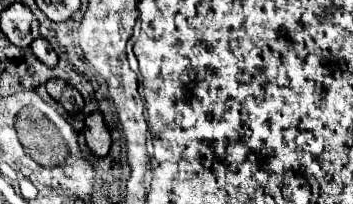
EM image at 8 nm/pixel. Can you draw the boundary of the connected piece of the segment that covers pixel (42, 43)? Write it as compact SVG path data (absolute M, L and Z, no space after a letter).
M37 38L37 40L31 44L31 50L33 50L33 54L35 54L45 66L49 66L49 68L55 68L55 66L57 66L57 54L55 54L55 50L51 48L51 44L49 44L47 40Z

